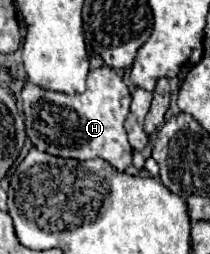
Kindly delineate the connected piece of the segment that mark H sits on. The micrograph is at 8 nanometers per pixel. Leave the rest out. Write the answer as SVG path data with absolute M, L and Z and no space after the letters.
M108 66L90 70L88 88L82 94L68 96L26 82L22 88L26 134L34 148L60 158L104 158L116 170L126 170L132 162L132 146L126 138L124 120L130 112L130 92L124 80Z

